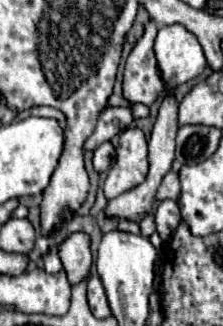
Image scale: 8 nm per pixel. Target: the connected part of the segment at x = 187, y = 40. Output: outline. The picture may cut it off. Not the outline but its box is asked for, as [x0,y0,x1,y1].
[153,25,207,91]

